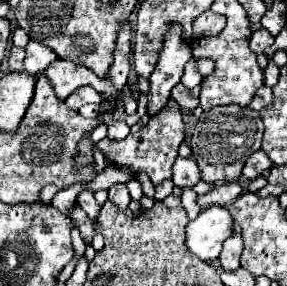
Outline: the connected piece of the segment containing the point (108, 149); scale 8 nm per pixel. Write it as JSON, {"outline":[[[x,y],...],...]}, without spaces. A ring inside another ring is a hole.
{"outline":[[[171,98],[165,106],[165,110],[161,110],[161,114],[149,118],[149,124],[145,128],[141,128],[135,134],[129,134],[125,140],[121,142],[109,142],[109,140],[101,140],[99,142],[99,150],[103,152],[105,158],[109,158],[115,166],[127,168],[131,174],[139,174],[139,172],[147,172],[153,184],[159,184],[163,180],[173,178],[173,162],[177,160],[177,148],[183,142],[185,134],[183,134],[183,118],[181,118],[181,110],[179,104]]]}

